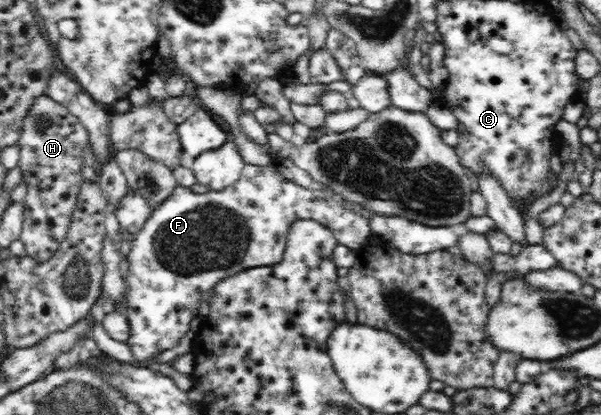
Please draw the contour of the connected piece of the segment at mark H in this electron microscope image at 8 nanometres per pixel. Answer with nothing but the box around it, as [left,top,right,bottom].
[17,96,87,261]

